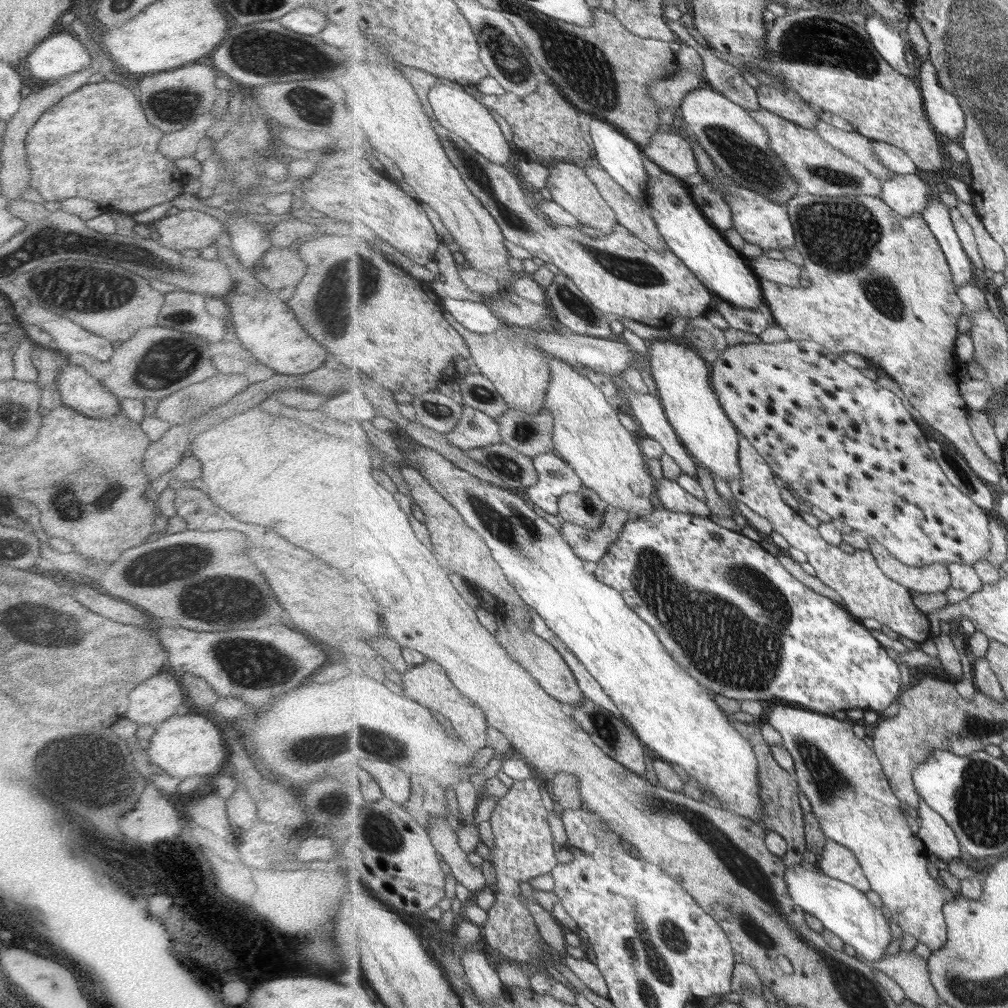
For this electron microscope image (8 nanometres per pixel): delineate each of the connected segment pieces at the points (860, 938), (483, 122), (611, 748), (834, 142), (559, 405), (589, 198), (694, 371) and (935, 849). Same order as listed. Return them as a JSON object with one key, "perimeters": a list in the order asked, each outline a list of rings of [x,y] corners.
{"perimeters":[[[[801,865],[788,868],[785,874],[793,900],[796,900],[806,913],[817,916],[821,922],[834,932],[845,944],[852,946],[865,963],[883,960],[889,944],[893,942],[890,921],[885,918],[883,910],[867,898],[855,885],[827,876],[818,869],[805,870]]],[[[442,83],[431,87],[429,92],[431,92],[429,98],[431,98],[431,104],[433,104],[433,113],[437,114],[436,120],[443,124],[445,129],[467,141],[475,151],[486,156],[494,164],[511,165],[515,162],[511,154],[511,146],[505,140],[497,120],[493,118],[493,114],[479,100],[475,100],[471,94],[467,94],[463,89],[451,88]]],[[[588,698],[575,706],[571,716],[607,756],[613,757],[613,760],[625,765],[625,768],[638,775],[648,775],[647,764],[645,764],[645,747],[643,747],[645,744],[626,722],[609,712],[609,709],[601,708]]],[[[821,120],[817,123],[814,131],[834,148],[863,164],[882,182],[895,178],[895,172],[885,168],[885,164],[881,162],[879,155],[873,150],[873,141],[869,142],[869,139],[859,134],[859,132],[843,131]]],[[[551,354],[549,356],[552,383],[545,397],[545,407],[551,409],[554,416],[554,441],[558,454],[575,469],[584,486],[597,492],[610,506],[626,510],[631,521],[652,514],[656,511],[653,494],[658,492],[657,480],[649,473],[647,458],[639,445],[639,437],[619,422],[618,411],[608,403],[603,391],[593,381],[579,374],[573,365],[566,364]]],[[[555,162],[550,164],[549,168],[547,189],[551,192],[552,200],[576,216],[583,225],[590,226],[603,235],[613,234],[619,225],[618,216],[604,199],[600,189],[597,189],[597,186],[587,176],[585,169],[579,163],[569,162]]],[[[671,339],[656,340],[651,344],[650,370],[659,391],[667,418],[679,435],[685,448],[711,472],[720,476],[725,481],[738,479],[741,476],[740,465],[740,436],[739,430],[725,412],[716,390],[713,389],[711,379],[711,365],[699,353],[690,350],[687,344],[678,344]]],[[[924,800],[917,812],[922,821],[917,835],[924,840],[928,852],[947,864],[960,860],[962,844],[952,826]]]]}

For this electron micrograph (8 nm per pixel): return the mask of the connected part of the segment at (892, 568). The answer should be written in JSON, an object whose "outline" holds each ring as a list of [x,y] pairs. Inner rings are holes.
{"outline":[[[866,536],[866,539],[877,564],[889,579],[917,593],[943,593],[951,588],[953,580],[948,565],[933,563],[921,568],[909,566],[897,560],[897,557],[876,538]]]}

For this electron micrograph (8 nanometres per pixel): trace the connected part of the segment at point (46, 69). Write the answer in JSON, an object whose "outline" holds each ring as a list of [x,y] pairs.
{"outline":[[[55,34],[49,35],[47,38],[37,43],[24,58],[25,70],[31,72],[31,78],[41,78],[41,80],[49,80],[49,78],[65,78],[71,72],[77,72],[84,69],[89,64],[89,53],[84,50],[84,46],[77,38],[73,38],[71,34]]]}

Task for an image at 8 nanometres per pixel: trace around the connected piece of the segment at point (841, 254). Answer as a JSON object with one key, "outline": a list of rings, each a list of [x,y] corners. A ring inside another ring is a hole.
{"outline":[[[803,191],[794,196],[787,203],[785,209],[792,218],[793,226],[796,228],[797,244],[795,248],[804,256],[804,267],[811,279],[811,286],[809,288],[799,287],[798,290],[795,290],[793,287],[761,279],[764,300],[772,312],[774,324],[783,327],[788,332],[791,341],[814,340],[839,356],[843,352],[857,352],[857,354],[861,354],[861,356],[867,358],[870,363],[880,366],[897,383],[906,398],[910,401],[910,404],[922,415],[922,418],[934,430],[937,430],[937,432],[952,442],[953,446],[967,459],[969,466],[984,481],[998,484],[1003,472],[1000,471],[997,463],[985,454],[985,451],[977,442],[970,424],[970,410],[967,408],[968,404],[965,402],[960,390],[962,373],[958,367],[957,362],[959,358],[956,355],[956,342],[960,335],[959,330],[957,330],[957,322],[959,322],[959,318],[961,318],[961,314],[963,314],[963,310],[967,309],[967,306],[958,295],[958,290],[953,280],[952,269],[940,246],[940,242],[934,236],[927,222],[925,222],[923,215],[916,214],[916,216],[912,216],[911,218],[905,217],[895,212],[883,199],[875,196],[817,196]]]}

